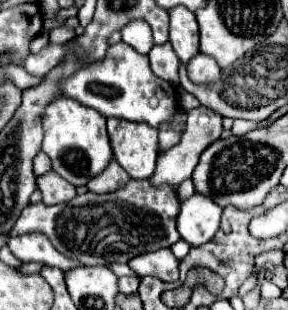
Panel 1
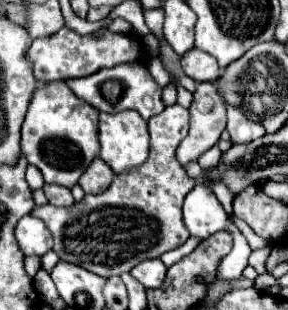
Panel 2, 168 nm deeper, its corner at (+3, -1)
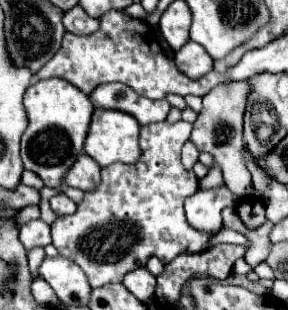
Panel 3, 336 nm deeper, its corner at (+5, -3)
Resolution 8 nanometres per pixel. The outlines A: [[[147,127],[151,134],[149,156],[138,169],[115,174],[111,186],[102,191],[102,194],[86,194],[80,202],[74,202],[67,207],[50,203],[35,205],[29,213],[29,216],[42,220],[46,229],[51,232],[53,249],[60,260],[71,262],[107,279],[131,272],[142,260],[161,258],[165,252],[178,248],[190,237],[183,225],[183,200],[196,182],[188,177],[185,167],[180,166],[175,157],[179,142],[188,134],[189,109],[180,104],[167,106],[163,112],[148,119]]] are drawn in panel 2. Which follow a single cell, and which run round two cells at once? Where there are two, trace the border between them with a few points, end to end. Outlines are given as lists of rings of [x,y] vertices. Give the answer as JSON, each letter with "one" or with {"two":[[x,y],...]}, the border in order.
{"A":"one"}

